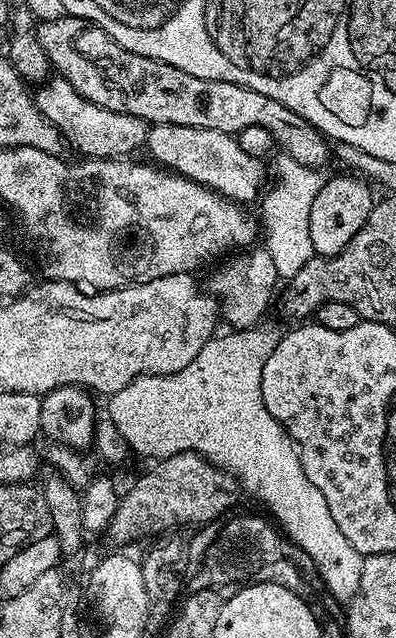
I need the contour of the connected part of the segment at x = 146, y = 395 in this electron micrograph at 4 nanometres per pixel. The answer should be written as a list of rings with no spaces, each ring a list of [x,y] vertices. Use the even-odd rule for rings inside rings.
[[[254,327],[240,331],[222,332],[213,336],[205,344],[203,351],[174,373],[148,373],[145,377],[137,377],[123,391],[112,394],[108,398],[107,416],[119,427],[123,439],[127,439],[130,450],[134,454],[142,453],[148,459],[160,459],[195,452],[205,457],[211,464],[217,465],[236,477],[238,486],[245,489],[257,501],[262,501],[273,512],[272,520],[283,530],[284,536],[294,541],[307,556],[313,560],[317,573],[329,593],[337,601],[348,603],[359,591],[359,575],[363,575],[363,555],[347,543],[343,531],[335,519],[331,519],[331,510],[327,508],[327,499],[319,492],[319,487],[307,479],[301,462],[301,452],[289,433],[267,411],[263,403],[263,363],[271,359],[271,351],[280,343],[282,334],[273,329]]]

